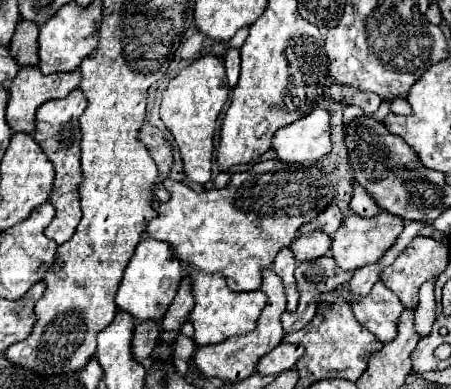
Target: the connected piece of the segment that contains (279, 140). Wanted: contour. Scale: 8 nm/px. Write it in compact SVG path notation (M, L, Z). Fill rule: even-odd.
M322 108L312 110L306 118L300 118L280 130L276 130L272 138L272 150L276 152L276 160L280 162L300 162L300 164L310 164L330 152L330 114Z

